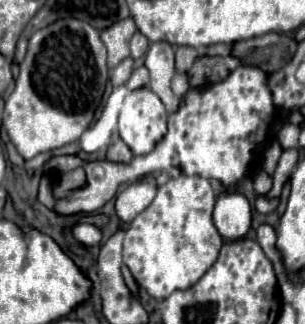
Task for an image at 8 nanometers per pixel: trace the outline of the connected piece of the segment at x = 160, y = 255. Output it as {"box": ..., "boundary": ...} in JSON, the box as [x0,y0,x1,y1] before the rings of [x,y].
{"box":[123,174,223,300],"boundary":[[[181,174],[161,184],[153,202],[127,226],[123,262],[137,284],[155,300],[165,300],[171,292],[193,286],[215,264],[223,238],[211,218],[213,204],[215,194],[207,178]]]}

